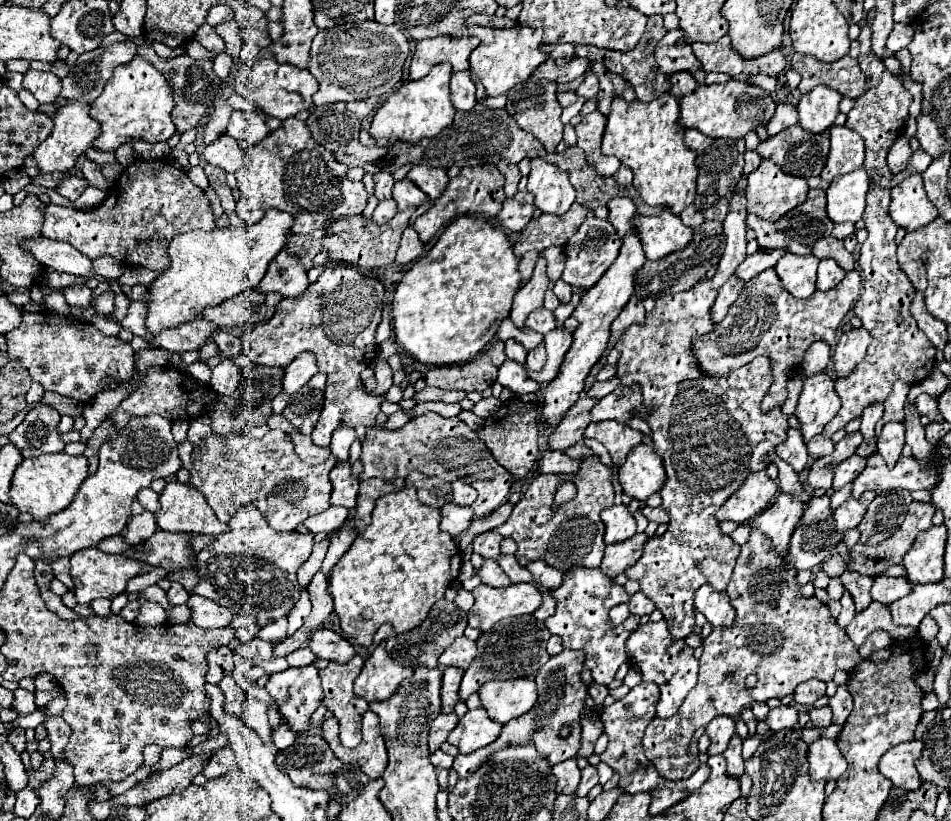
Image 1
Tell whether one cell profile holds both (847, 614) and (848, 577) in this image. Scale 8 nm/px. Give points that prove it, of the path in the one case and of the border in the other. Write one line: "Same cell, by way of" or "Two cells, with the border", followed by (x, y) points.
Two cells, with the border (845, 589), (852, 595), (852, 598), (855, 602), (855, 611), (857, 613)

